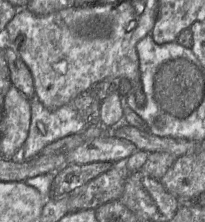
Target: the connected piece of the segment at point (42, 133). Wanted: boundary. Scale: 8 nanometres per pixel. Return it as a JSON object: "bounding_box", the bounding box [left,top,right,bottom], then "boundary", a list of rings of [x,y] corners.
{"bounding_box":[18,97,87,160],"boundary":[[[35,97],[30,100],[31,120],[28,136],[18,159],[31,160],[38,156],[46,145],[87,128],[72,104],[49,110]]]}

